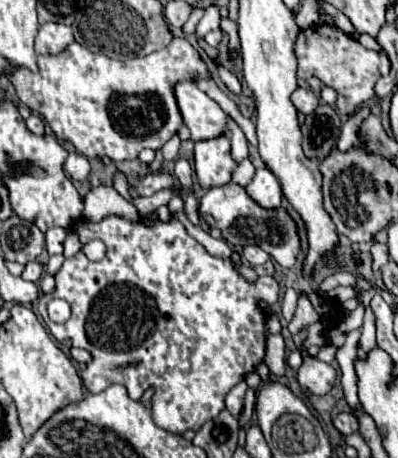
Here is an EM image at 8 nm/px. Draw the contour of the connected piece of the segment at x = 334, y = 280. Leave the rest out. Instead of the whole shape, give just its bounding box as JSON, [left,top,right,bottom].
[318,273,356,291]

